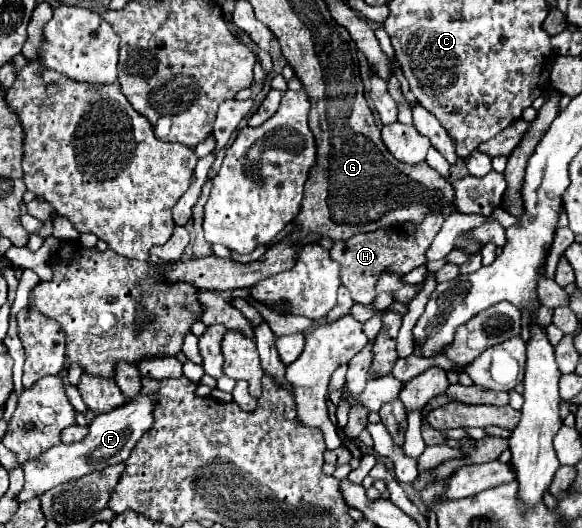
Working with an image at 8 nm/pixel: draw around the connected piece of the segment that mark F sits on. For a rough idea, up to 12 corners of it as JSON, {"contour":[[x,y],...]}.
{"contour":[[156,394],[98,414],[82,442],[24,464],[18,500],[124,462]]}

